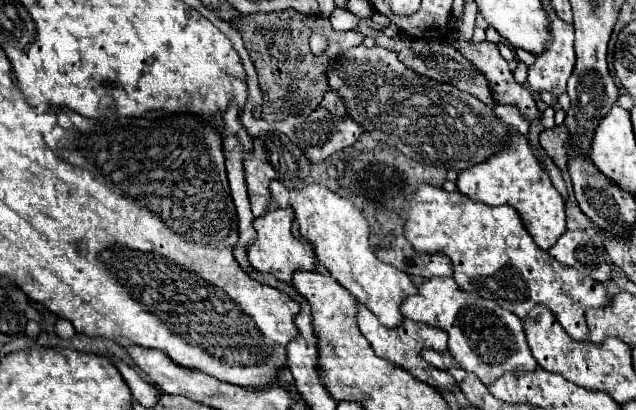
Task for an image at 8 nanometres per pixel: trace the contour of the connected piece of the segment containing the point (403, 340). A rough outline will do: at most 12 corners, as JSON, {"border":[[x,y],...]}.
{"border":[[358,303],[358,329],[374,353],[436,389],[452,375],[426,363],[422,347],[446,351],[446,333],[404,319],[388,329]]}

